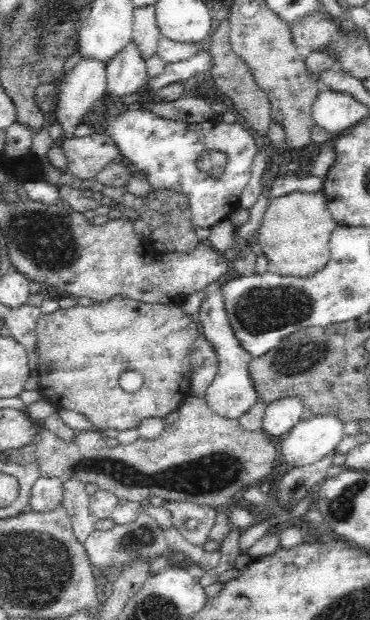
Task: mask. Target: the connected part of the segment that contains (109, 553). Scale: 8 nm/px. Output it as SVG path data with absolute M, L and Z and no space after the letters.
M148 500L140 503L140 517L131 523L124 523L121 526L106 527L106 530L94 530L85 540L85 550L88 551L91 572L95 568L109 565L128 565L136 559L154 559L158 555L171 555L171 547L166 542L164 528L157 523L149 512L151 503Z

